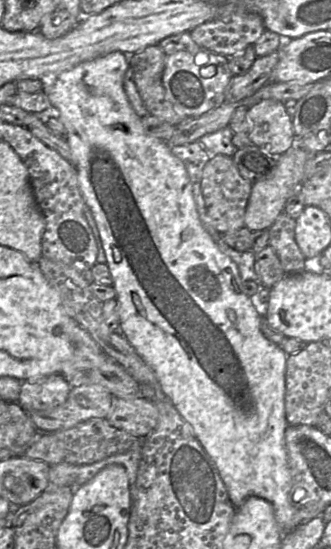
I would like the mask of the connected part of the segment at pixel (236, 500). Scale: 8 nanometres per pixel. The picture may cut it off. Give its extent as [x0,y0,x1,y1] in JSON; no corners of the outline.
[42,51,297,533]

